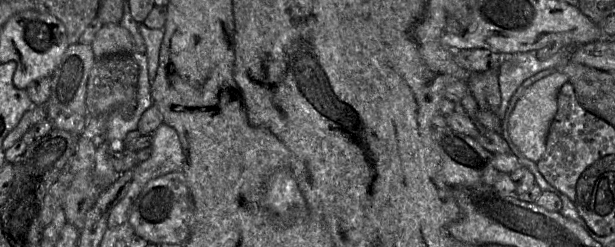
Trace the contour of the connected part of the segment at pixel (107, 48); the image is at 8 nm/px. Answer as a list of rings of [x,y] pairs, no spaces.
[[[103,24],[91,46],[96,58],[117,53],[132,53],[134,39],[130,32],[120,24]]]

